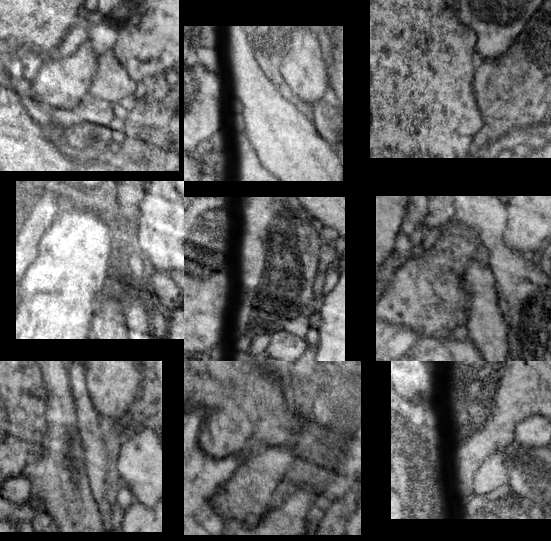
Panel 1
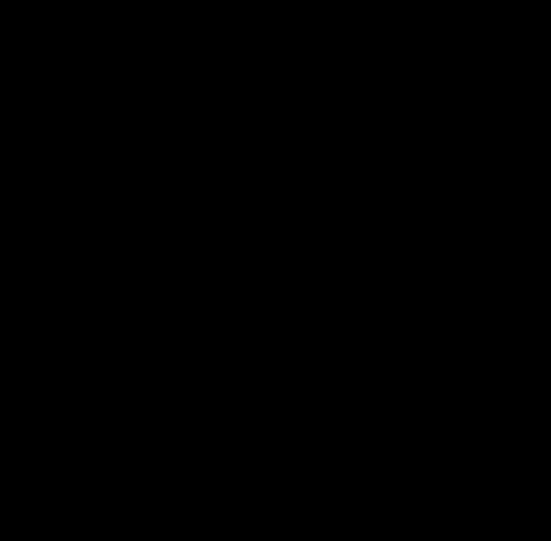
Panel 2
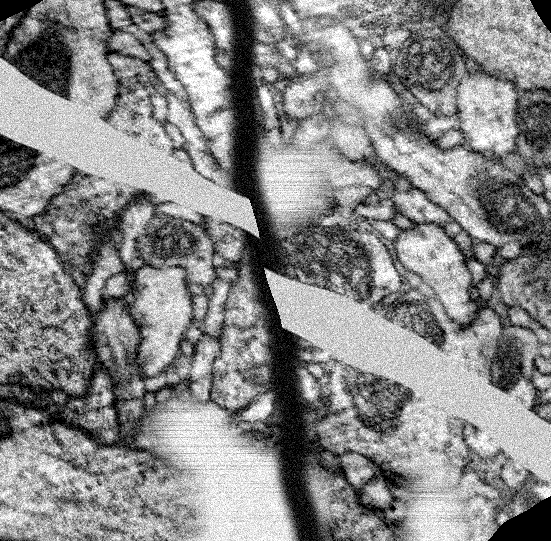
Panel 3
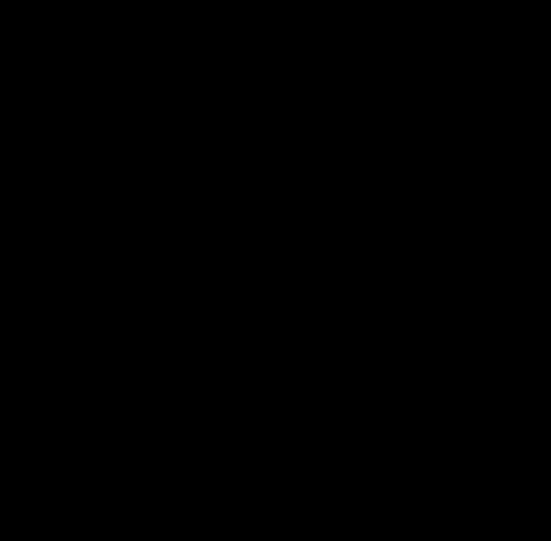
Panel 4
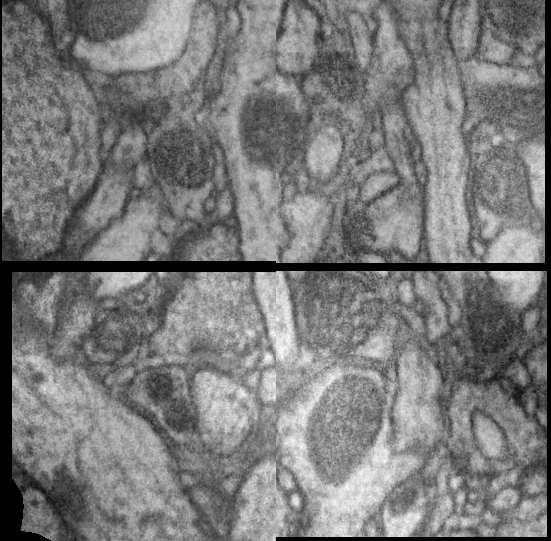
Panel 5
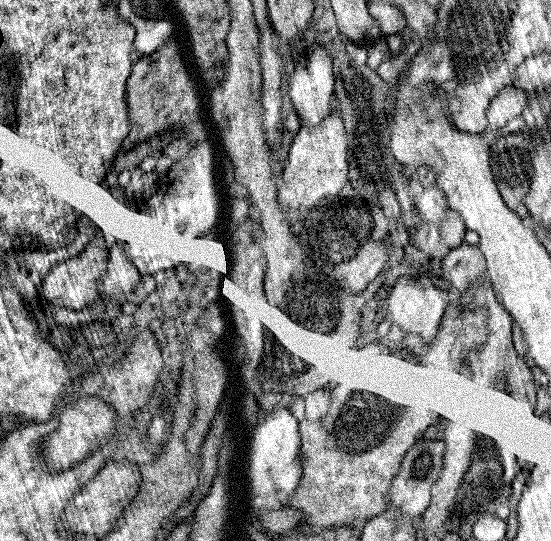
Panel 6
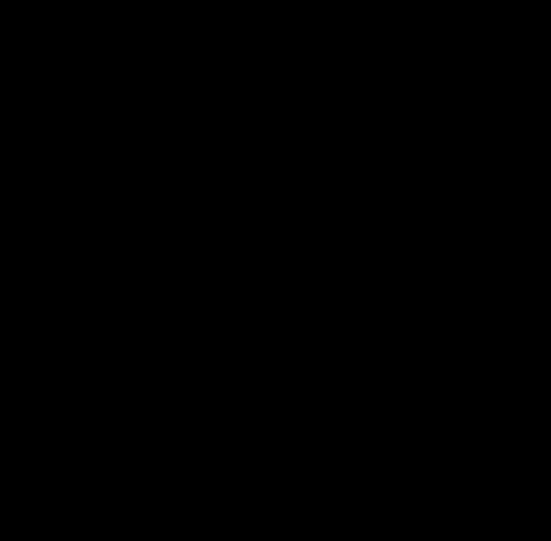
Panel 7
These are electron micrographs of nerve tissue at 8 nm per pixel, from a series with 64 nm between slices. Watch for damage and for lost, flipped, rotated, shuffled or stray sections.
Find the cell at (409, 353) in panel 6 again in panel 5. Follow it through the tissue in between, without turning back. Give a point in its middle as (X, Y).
(337, 439)

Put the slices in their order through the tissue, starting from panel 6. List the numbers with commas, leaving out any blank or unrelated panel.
6, 1, 3, 5

